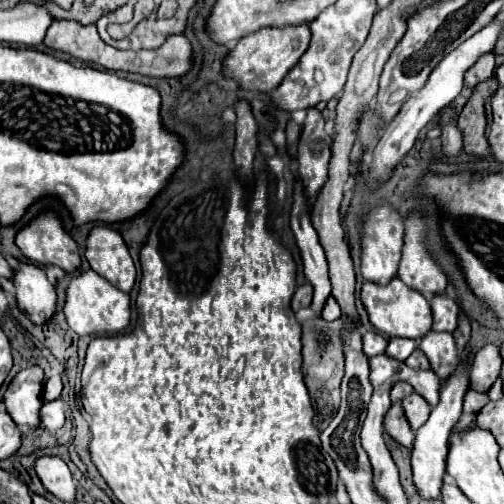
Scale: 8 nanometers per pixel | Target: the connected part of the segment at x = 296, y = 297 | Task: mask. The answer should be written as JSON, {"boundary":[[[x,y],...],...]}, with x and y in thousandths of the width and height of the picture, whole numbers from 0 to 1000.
{"boundary":[[[605,560],[601,567],[593,567],[581,583],[581,595],[577,595],[577,611],[589,619],[593,611],[609,611],[617,607],[617,595],[621,595],[621,567],[613,560]]]}

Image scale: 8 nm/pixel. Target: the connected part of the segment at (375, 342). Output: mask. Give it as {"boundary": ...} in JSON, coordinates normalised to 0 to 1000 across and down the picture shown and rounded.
{"boundary":[[[728,659],[720,667],[720,698],[740,710],[740,706],[752,706],[752,702],[764,702],[764,690],[768,690],[768,671],[748,663],[748,659]]]}

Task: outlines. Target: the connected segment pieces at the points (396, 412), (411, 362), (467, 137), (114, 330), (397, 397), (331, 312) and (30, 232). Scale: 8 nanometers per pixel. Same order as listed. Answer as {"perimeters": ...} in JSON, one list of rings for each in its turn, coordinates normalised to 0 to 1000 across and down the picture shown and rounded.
{"perimeters":[[[[784,798],[768,821],[764,821],[764,833],[760,833],[760,845],[764,845],[764,857],[792,881],[815,889],[819,881],[819,869],[823,869],[823,857],[815,853],[808,829],[800,825],[800,810],[792,798]]],[[[823,690],[823,698],[804,714],[804,722],[823,734],[851,734],[851,714],[843,714],[843,702],[835,698],[835,690]]],[[[982,151],[970,159],[954,163],[942,171],[935,194],[919,210],[911,226],[911,258],[919,262],[919,294],[931,306],[950,306],[966,310],[970,306],[970,286],[962,274],[962,250],[966,250],[966,230],[962,230],[962,202],[974,194],[990,175],[990,163]]],[[[185,536],[141,552],[125,615],[137,647],[157,667],[224,667],[224,663],[240,663],[260,643],[256,587],[236,571],[228,571],[224,563],[216,563],[204,548],[196,548]]],[[[794,756],[778,768],[774,788],[782,796],[794,796],[804,790],[804,786],[812,786],[815,778],[819,778],[817,766],[812,766],[804,756]]],[[[653,587],[649,595],[645,595],[645,603],[641,603],[641,615],[637,615],[637,627],[645,631],[645,635],[669,635],[669,627],[677,623],[677,615],[673,615],[673,603],[669,603],[669,595],[661,591],[661,587]]],[[[85,421],[58,448],[50,448],[30,484],[65,524],[105,524],[129,540],[161,532],[153,480],[125,456],[121,437],[105,421]]]]}

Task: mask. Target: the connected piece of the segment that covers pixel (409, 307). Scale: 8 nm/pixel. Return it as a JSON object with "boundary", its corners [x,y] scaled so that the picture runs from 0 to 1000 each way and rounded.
{"boundary":[[[780,552],[768,567],[744,567],[736,560],[724,560],[716,571],[716,599],[732,623],[736,643],[768,667],[815,671],[835,679],[835,671],[855,655],[851,599],[827,575],[815,575],[812,567],[804,567],[792,552]]]}

